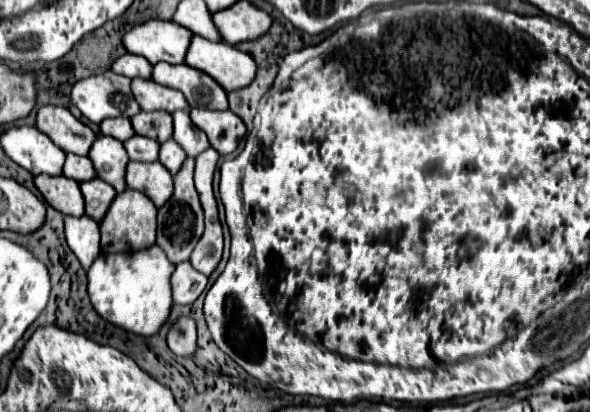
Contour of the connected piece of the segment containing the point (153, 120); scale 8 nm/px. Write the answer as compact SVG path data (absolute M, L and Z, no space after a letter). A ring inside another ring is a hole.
M162 110L138 112L130 118L136 134L154 138L156 142L166 142L172 136L172 116Z

